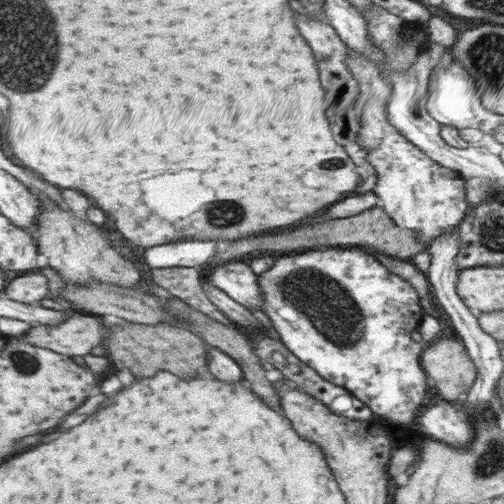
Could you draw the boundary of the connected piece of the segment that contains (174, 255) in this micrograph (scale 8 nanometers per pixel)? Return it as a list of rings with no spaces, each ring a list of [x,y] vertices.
[[[175,242],[175,244],[149,248],[143,260],[151,270],[173,266],[201,268],[217,253],[219,253],[217,242]]]

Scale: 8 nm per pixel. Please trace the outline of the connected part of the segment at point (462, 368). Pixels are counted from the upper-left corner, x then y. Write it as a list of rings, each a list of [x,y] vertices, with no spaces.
[[[439,336],[424,347],[420,364],[428,373],[435,394],[441,401],[454,401],[469,390],[476,380],[476,365],[463,350],[461,340],[456,336]]]

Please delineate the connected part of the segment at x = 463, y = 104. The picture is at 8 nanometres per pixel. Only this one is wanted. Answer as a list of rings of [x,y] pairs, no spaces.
[[[449,49],[441,54],[431,68],[425,97],[425,110],[437,124],[451,125],[456,129],[477,129],[483,132],[484,140],[493,139],[493,129],[501,125],[503,116],[485,109],[482,95],[476,90],[475,81],[461,64],[454,60]]]

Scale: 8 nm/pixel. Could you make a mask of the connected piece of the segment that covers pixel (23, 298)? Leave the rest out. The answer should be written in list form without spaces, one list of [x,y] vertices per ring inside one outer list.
[[[39,270],[13,279],[4,291],[10,300],[33,306],[41,305],[43,300],[49,299],[49,294],[49,280]]]

